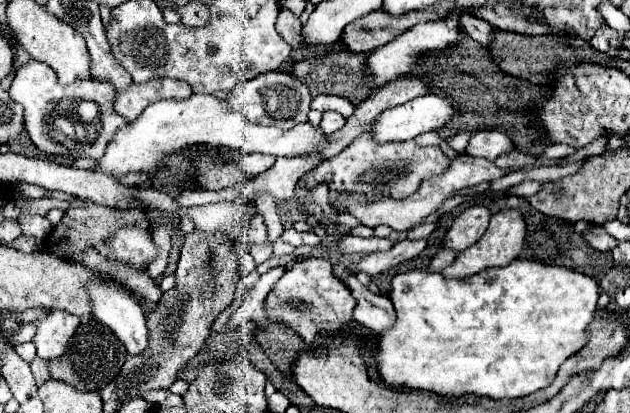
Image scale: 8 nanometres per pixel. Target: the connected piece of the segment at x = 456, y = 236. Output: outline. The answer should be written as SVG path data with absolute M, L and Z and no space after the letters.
M473 204L453 221L449 231L443 237L443 249L451 249L455 253L465 251L473 243L481 239L489 225L489 209L483 205Z

